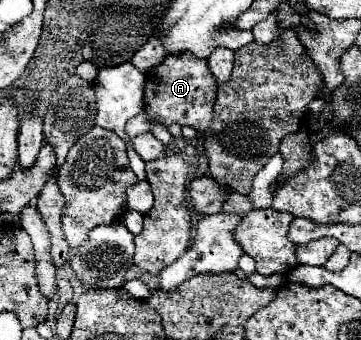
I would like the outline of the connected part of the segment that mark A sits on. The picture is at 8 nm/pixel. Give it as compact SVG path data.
M191 52L171 54L159 66L147 72L143 108L137 116L133 116L125 124L125 132L129 138L135 138L139 134L151 132L153 124L171 126L173 122L177 122L179 126L193 126L199 132L203 132L207 130L207 124L213 118L215 96L217 96L217 80L213 78L203 58L197 58Z

